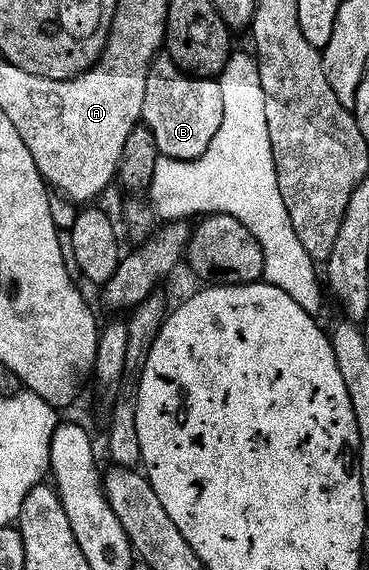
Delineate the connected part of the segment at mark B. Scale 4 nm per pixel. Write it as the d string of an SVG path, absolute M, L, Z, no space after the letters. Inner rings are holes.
M166 53L159 54L159 55L157 56L157 58L155 58L153 65L151 65L151 67L150 67L150 72L148 73L148 81L147 81L146 84L144 85L144 105L142 106L142 118L141 118L141 122L142 122L143 124L145 124L148 129L150 129L150 130L152 131L152 136L154 136L154 138L155 138L155 143L156 143L156 145L158 146L158 154L159 154L159 156L165 157L165 158L167 158L167 159L195 159L196 157L200 157L200 153L204 153L204 149L208 149L208 145L209 145L210 142L212 141L212 137L216 137L216 131L217 131L217 129L220 127L221 118L222 118L222 116L223 116L223 98L220 97L220 96L217 95L217 94L215 94L215 95L210 94L211 96L210 96L210 95L206 95L206 91L205 91L204 88L202 88L202 87L194 87L194 86L196 86L196 85L199 84L199 83L200 83L199 77L197 77L196 75L189 75L189 74L185 73L184 71L182 71L181 68L179 68L179 67L177 66L177 64L175 64L175 63L173 62L173 60L170 59L170 56L169 56L168 54L166 54ZM185 87L194 87L194 88L192 88L191 91L190 91L190 95L191 95L191 97L194 98L194 99L186 99L185 93L182 92L182 90L184 90Z

